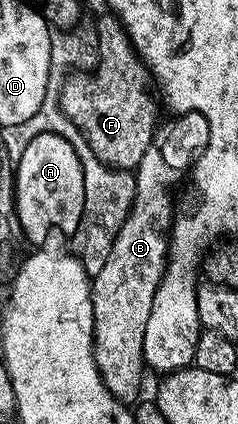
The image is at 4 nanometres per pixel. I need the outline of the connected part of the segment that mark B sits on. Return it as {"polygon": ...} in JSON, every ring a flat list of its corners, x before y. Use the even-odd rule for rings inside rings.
{"polygon":[[181,114,171,120,169,126,161,125,157,129,152,146,146,148,146,156,142,156,140,165,136,167,136,199,132,210,114,240,114,248,110,248,110,260,106,260,102,272,91,279,94,360,106,388,125,404,135,403,141,397,140,385,146,375,146,320,150,320,150,308,154,308,154,296,164,278,164,267,168,265,168,239,174,209,164,185,175,180,176,174,172,170,191,171,198,155,208,146,210,136,206,116]]}

